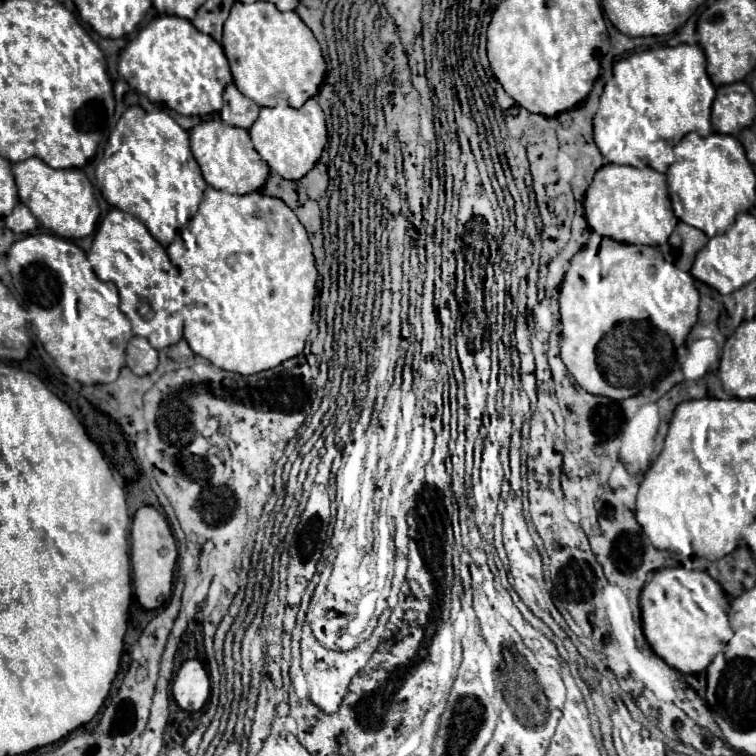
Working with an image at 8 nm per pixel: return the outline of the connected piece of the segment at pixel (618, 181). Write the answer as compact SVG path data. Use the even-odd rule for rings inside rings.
M604 164L588 192L586 192L586 200L584 200L584 216L587 221L590 234L592 232L601 237L612 238L616 242L624 242L624 244L646 244L646 246L662 246L668 242L674 226L678 224L678 218L672 212L672 204L670 204L670 196L668 196L668 184L666 184L666 176L652 170L652 168L632 168L632 166L618 166L618 164Z

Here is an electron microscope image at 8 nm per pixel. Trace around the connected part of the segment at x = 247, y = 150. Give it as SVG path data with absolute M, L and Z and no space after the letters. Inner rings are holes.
M210 118L210 120L204 120L202 124L194 126L190 130L189 139L192 154L202 170L202 176L212 188L226 190L230 194L240 194L240 196L262 190L262 186L270 174L270 168L260 158L260 154L254 150L246 130L228 126L218 118Z

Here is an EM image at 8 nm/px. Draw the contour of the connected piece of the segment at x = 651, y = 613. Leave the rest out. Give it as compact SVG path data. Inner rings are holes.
M682 566L660 568L650 576L640 594L643 634L652 650L668 666L682 674L698 674L706 670L712 658L734 635L729 627L729 603L720 584L707 572Z

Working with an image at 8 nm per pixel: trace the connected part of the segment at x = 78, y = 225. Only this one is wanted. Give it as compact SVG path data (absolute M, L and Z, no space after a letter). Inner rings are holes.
M28 158L24 162L12 164L12 172L16 178L20 202L30 208L44 228L68 240L90 236L96 230L100 208L94 198L94 188L82 170L54 170L40 158Z

